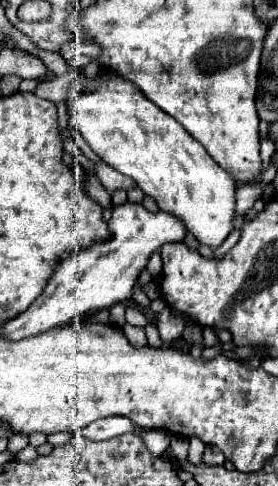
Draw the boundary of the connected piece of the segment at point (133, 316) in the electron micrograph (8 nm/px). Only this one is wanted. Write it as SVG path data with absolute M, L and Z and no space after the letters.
M127 307L127 323L133 327L145 327L149 319L137 307Z

